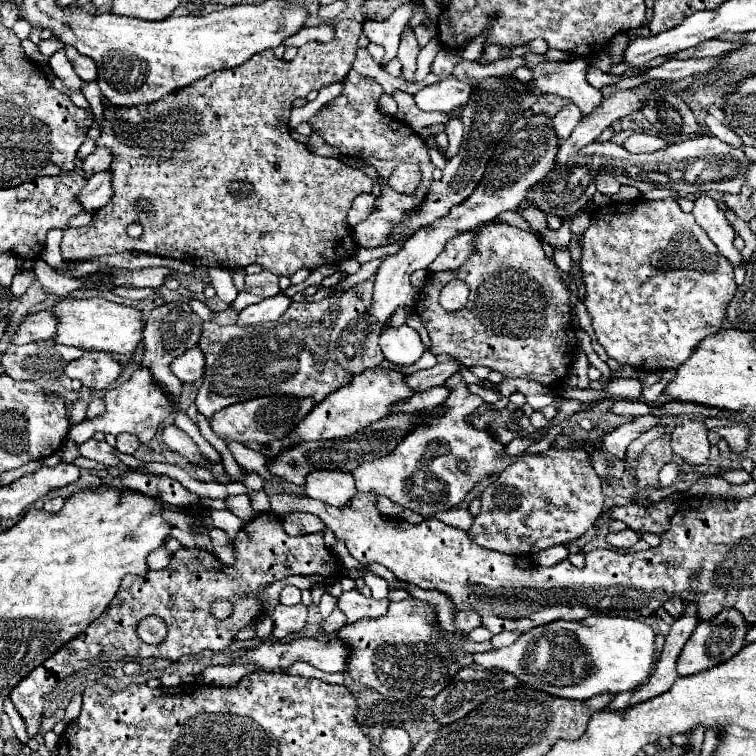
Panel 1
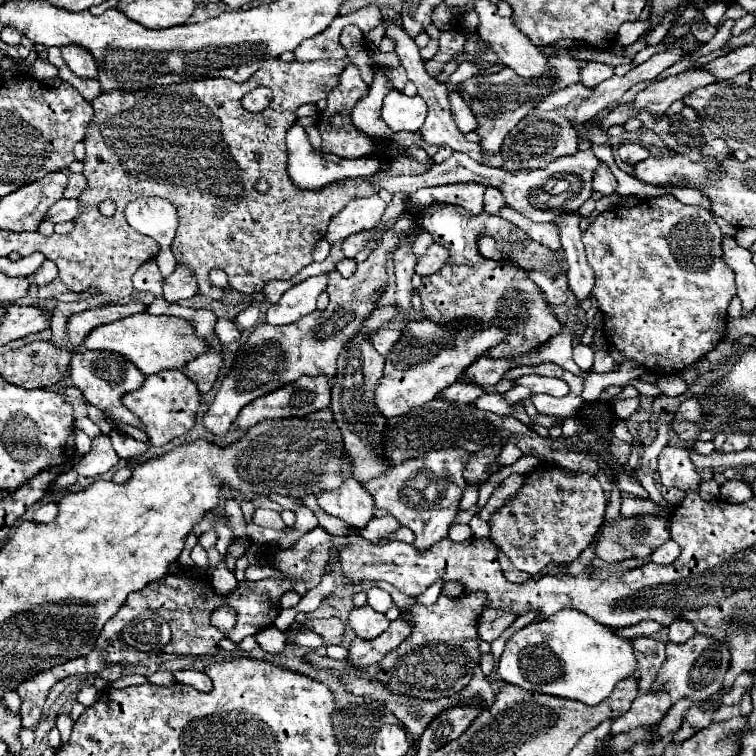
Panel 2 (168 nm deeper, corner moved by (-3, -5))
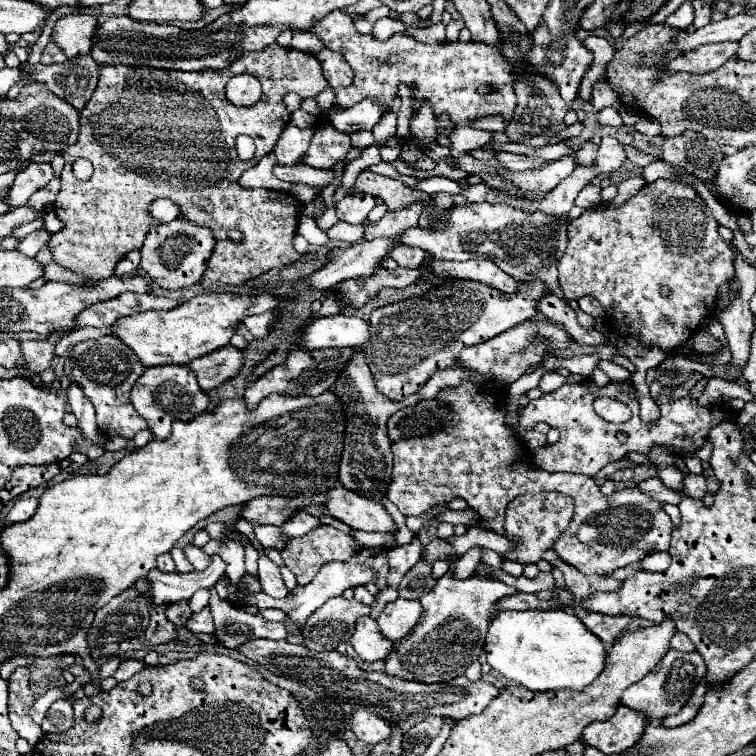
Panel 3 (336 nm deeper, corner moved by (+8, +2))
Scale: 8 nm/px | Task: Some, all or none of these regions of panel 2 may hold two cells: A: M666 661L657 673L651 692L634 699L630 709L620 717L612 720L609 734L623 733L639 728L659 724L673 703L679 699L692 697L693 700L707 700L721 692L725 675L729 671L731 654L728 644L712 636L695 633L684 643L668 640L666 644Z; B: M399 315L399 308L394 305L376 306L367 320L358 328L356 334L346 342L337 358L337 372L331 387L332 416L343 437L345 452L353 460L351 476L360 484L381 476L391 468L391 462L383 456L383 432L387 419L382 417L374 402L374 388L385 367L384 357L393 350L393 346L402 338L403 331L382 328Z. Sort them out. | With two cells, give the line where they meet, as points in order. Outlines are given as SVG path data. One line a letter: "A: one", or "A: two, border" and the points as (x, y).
A: two, border (651, 691), (662, 688), (673, 702)
B: two, border (382, 328), (372, 336), (371, 342), (373, 347), (384, 356)

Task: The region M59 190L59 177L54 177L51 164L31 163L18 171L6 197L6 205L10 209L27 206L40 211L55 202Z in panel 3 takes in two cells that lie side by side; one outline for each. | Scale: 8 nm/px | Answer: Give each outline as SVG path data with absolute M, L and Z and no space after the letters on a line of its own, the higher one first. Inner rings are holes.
M31 163L27 168L18 171L10 186L9 195L6 197L6 205L10 209L26 206L29 197L33 193L47 185L54 178L53 167L49 163Z
M54 177L47 185L43 186L40 190L37 190L36 193L33 193L32 197L29 197L26 206L29 207L29 209L36 211L45 209L48 205L52 205L53 202L55 202L59 190L59 177Z

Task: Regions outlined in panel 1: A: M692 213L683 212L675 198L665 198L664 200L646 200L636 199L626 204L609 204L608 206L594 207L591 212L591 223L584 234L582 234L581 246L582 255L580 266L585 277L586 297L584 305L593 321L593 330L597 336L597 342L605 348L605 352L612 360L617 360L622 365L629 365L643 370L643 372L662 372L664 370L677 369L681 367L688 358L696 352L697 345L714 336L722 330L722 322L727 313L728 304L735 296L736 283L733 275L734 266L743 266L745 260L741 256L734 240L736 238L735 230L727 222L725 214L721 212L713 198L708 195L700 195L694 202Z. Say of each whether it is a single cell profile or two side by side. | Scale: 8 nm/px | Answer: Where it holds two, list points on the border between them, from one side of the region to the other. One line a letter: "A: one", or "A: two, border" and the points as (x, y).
A: two, border (692, 213), (692, 216), (716, 249), (733, 266)

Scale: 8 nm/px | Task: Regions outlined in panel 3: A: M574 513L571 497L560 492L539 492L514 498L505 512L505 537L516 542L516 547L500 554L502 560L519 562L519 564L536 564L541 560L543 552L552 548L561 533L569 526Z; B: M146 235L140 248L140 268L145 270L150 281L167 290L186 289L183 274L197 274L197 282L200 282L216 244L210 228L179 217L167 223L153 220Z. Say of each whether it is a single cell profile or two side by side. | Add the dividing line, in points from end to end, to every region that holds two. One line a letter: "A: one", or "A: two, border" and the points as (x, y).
A: one
B: one

